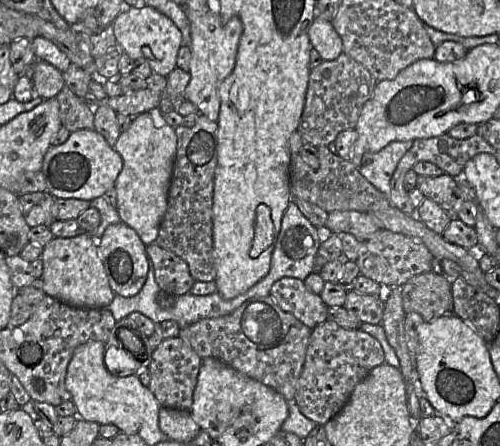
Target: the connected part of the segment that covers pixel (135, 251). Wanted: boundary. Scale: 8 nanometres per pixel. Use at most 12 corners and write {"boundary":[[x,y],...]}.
{"boundary":[[122,222],[97,249],[114,293],[138,294],[151,265],[146,245]]}

